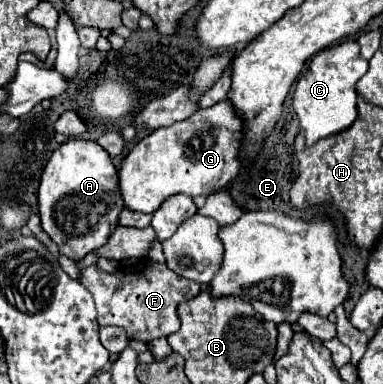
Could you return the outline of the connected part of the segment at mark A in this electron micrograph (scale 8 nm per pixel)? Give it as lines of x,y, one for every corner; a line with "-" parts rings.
70,138
52,152
40,178
38,214
42,230
58,244
60,254
78,262
88,252
98,250
116,230
122,208
118,172
102,146
92,140

